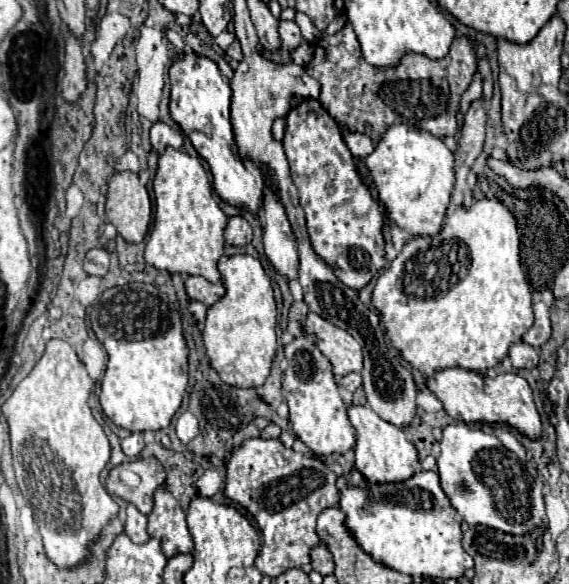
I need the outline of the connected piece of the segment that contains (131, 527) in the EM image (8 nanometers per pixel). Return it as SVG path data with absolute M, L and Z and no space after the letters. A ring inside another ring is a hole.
M133 504L127 506L127 524L125 524L125 534L133 540L133 542L149 542L149 534L147 534L147 516L141 514Z

